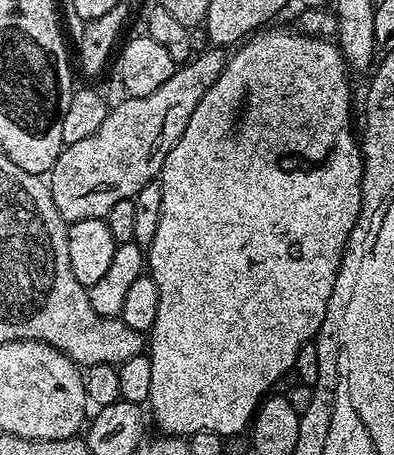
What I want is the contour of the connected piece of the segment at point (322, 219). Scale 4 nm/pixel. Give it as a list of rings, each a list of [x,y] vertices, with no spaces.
[[[261,29],[249,35],[229,54],[222,77],[218,77],[202,101],[198,101],[198,109],[194,109],[190,125],[186,125],[174,149],[170,149],[158,176],[162,189],[162,217],[158,221],[158,233],[154,233],[154,241],[146,248],[146,267],[154,285],[158,285],[158,317],[150,332],[152,364],[147,406],[151,422],[153,419],[164,435],[191,437],[199,431],[213,431],[221,437],[229,437],[251,424],[257,407],[275,388],[272,386],[287,371],[289,374],[295,368],[296,358],[304,344],[313,342],[320,331],[326,317],[326,305],[330,305],[330,293],[334,293],[344,246],[358,221],[365,161],[360,153],[357,132],[352,132],[352,87],[348,84],[350,72],[342,53],[335,42],[328,39],[302,35],[295,30],[268,30]]]

